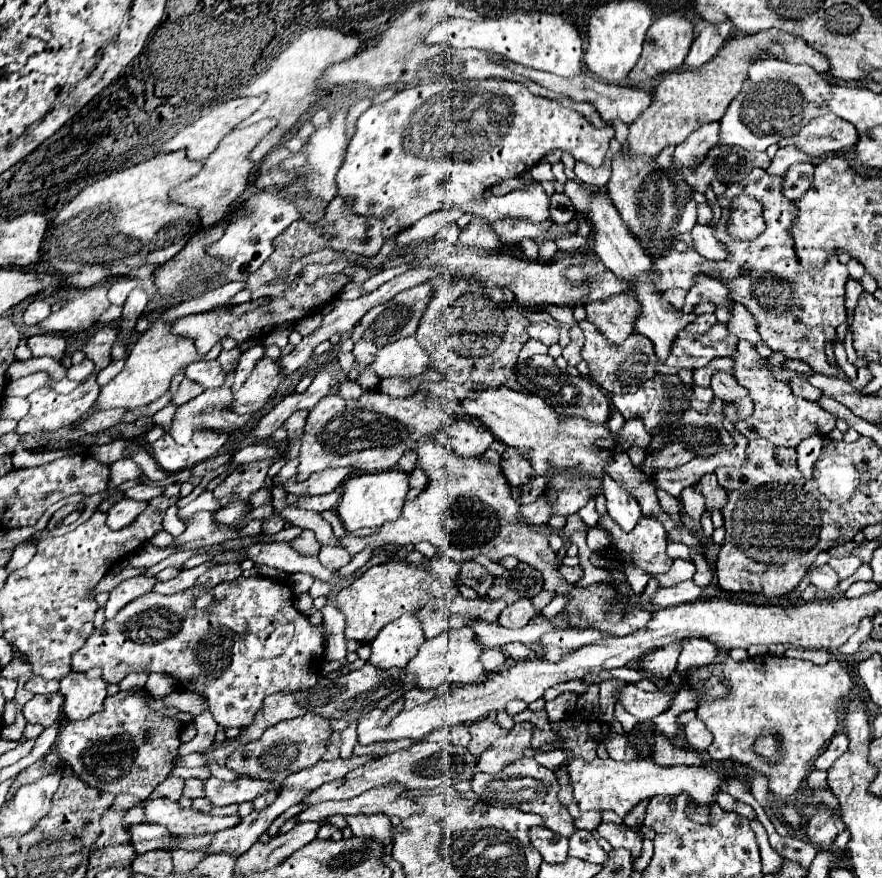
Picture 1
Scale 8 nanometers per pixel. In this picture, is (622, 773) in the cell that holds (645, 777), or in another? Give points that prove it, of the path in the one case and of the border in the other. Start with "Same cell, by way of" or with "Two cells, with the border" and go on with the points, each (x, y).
Same cell, by way of (634, 786)

